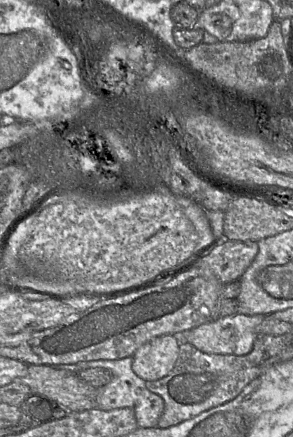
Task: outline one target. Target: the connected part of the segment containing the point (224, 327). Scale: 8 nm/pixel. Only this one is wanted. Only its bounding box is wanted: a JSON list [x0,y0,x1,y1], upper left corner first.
[181,313,266,355]

